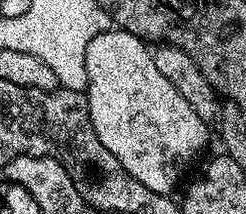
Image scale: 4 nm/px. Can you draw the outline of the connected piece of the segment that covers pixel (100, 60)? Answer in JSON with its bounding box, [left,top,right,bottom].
[85,30,208,194]

